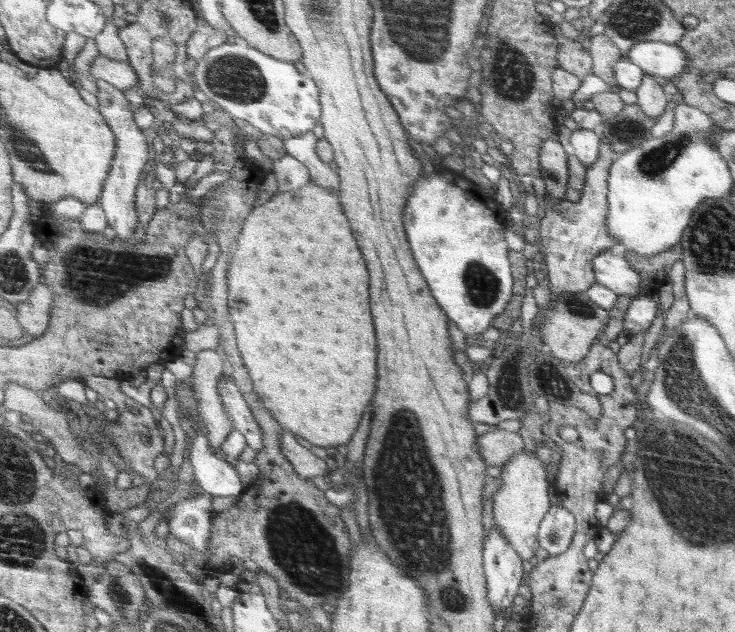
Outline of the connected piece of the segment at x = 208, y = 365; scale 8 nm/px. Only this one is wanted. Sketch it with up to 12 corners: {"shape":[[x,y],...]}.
{"shape":[[214,349],[196,353],[192,394],[214,452],[234,426],[217,385],[227,367]]}

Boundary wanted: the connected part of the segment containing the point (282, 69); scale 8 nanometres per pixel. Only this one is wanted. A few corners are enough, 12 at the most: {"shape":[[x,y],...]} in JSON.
{"shape":[[244,42],[202,55],[195,88],[286,140],[322,116],[308,72]]}

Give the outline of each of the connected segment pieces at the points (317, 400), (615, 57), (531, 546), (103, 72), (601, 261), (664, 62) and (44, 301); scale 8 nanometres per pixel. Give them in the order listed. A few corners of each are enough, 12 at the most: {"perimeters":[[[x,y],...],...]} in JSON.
{"perimeters":[[[312,182],[228,270],[275,422],[346,444],[376,390],[366,262]],[[595,35],[587,51],[592,73],[618,90],[613,71],[622,57],[608,36]],[[524,448],[503,464],[494,524],[523,560],[536,558],[554,483]],[[98,55],[91,74],[121,90],[138,86],[129,64]],[[616,246],[594,260],[596,282],[637,296],[640,275]],[[678,44],[632,46],[628,58],[646,75],[668,80],[689,66]],[[40,282],[17,304],[27,334],[48,330],[53,292]]]}

